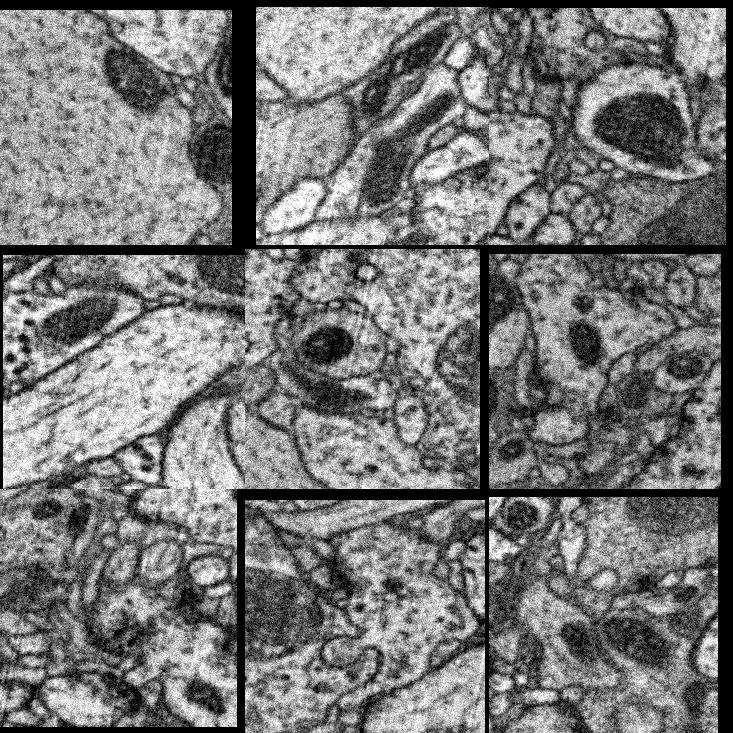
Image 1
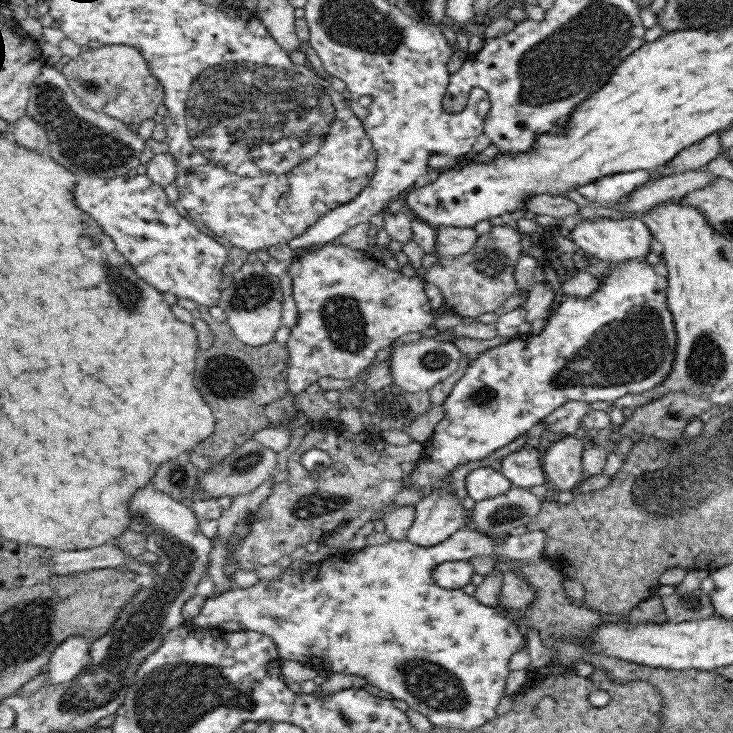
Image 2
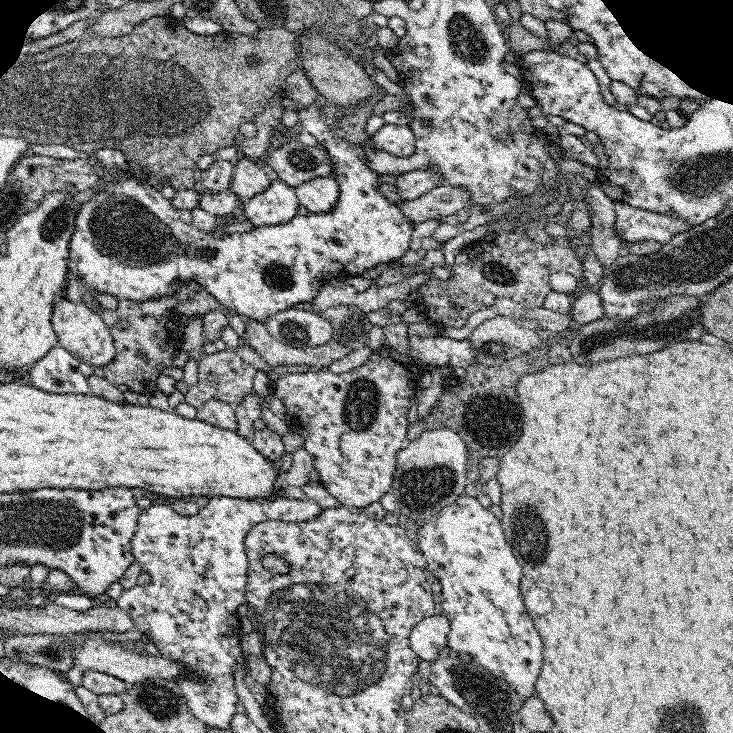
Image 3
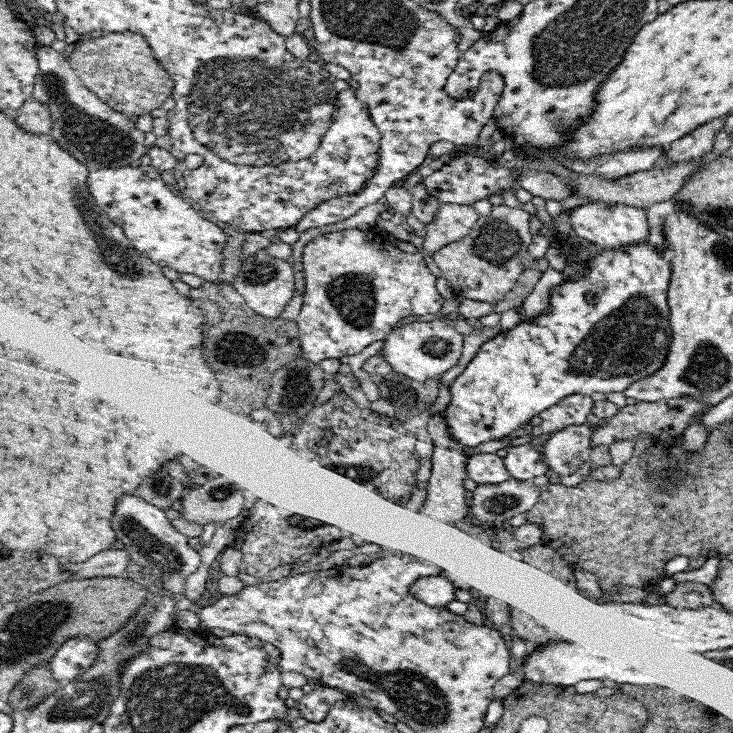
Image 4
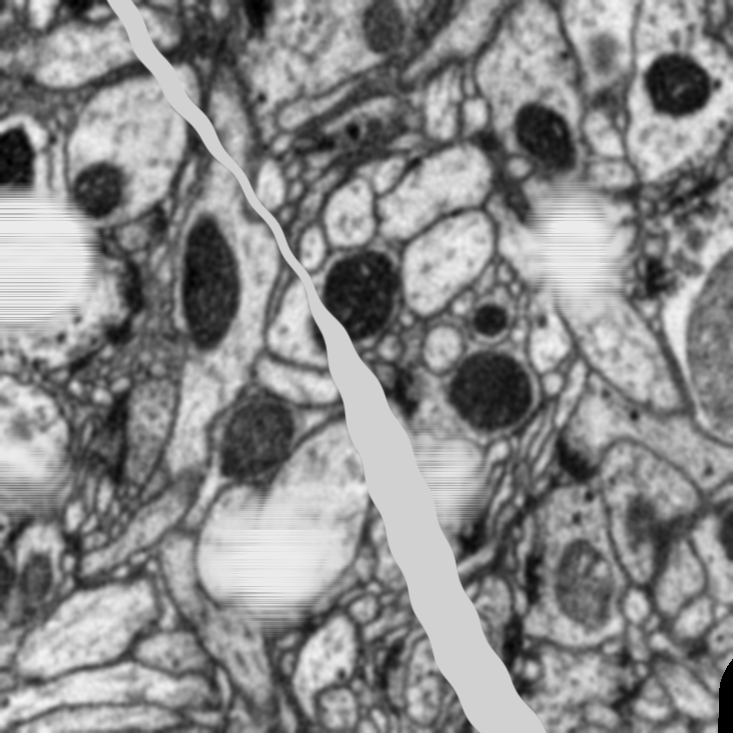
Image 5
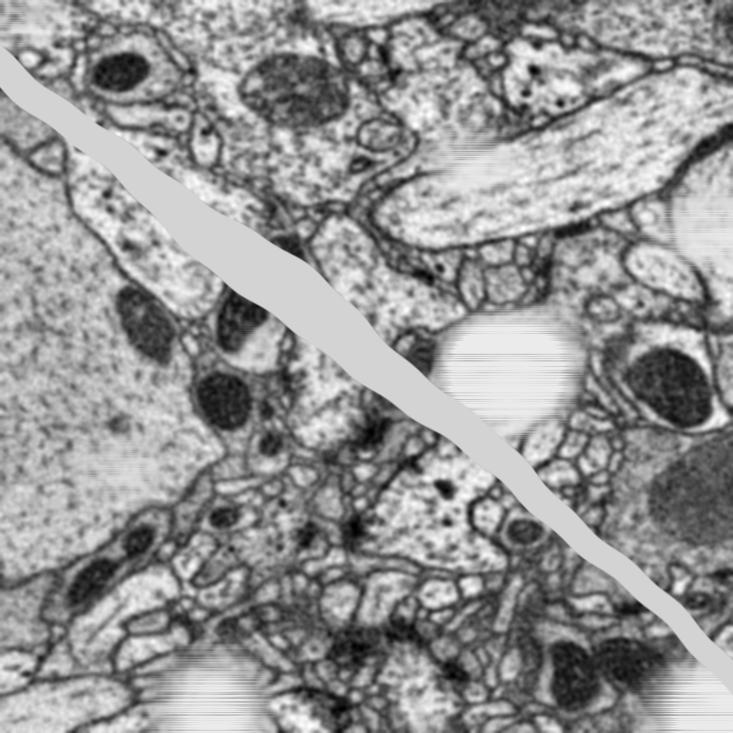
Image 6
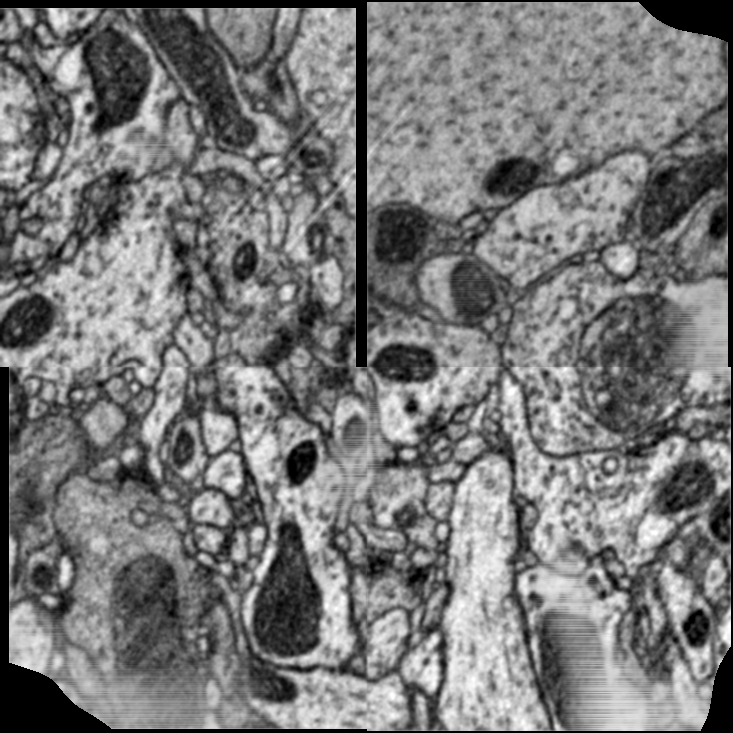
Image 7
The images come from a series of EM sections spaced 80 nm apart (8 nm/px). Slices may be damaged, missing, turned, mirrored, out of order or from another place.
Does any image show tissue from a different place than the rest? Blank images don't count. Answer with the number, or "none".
5

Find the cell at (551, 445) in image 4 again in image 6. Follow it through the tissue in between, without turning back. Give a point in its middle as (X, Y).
(556, 474)

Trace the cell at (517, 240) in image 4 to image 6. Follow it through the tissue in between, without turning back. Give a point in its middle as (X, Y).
(504, 285)

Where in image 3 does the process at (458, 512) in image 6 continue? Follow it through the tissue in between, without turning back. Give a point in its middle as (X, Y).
(129, 242)

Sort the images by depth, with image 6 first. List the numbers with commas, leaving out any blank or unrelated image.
6, 1, 3, 7, 2, 4

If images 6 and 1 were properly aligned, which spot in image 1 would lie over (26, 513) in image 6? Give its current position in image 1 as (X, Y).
(304, 43)

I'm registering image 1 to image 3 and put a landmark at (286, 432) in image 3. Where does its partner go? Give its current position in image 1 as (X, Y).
(633, 278)

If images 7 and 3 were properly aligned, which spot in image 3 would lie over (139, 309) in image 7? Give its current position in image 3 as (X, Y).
(464, 162)

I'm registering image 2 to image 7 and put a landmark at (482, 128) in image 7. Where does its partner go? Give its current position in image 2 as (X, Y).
(99, 345)

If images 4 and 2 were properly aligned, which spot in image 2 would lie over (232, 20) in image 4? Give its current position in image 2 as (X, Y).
(230, 25)

